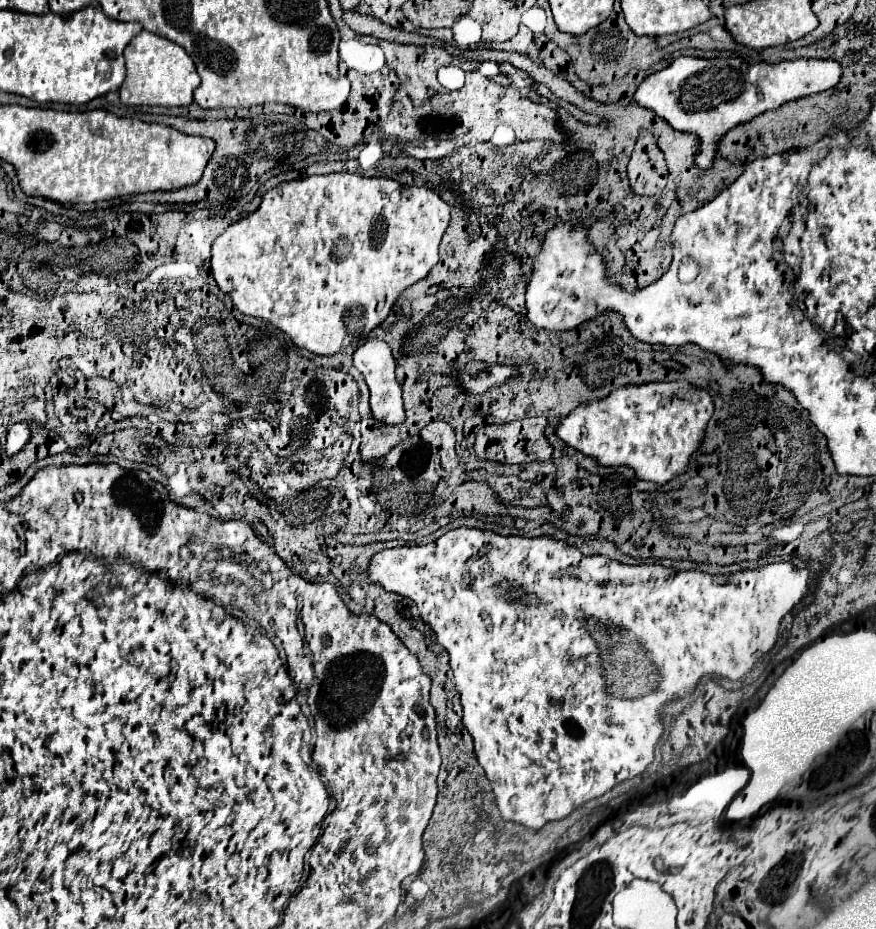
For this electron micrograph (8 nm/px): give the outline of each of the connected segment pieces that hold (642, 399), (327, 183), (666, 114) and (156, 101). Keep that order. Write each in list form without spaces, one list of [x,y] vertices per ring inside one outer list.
[[[685,381],[627,385],[605,399],[579,405],[561,419],[557,435],[577,451],[593,455],[601,465],[627,465],[639,479],[667,483],[687,469],[689,455],[699,447],[711,415],[709,393]]]
[[[329,173],[329,175],[315,175],[315,177],[307,177],[307,179],[287,181],[287,183],[281,183],[279,187],[269,189],[255,213],[251,213],[247,219],[241,219],[237,223],[229,225],[225,229],[225,233],[215,239],[215,243],[211,247],[211,275],[213,275],[219,291],[225,293],[233,301],[235,309],[241,311],[243,315],[259,317],[259,319],[271,323],[273,327],[277,327],[285,335],[289,335],[293,345],[297,345],[301,349],[307,349],[315,355],[335,355],[353,343],[357,343],[357,345],[363,343],[367,339],[367,335],[387,319],[393,305],[401,297],[401,293],[407,287],[411,287],[413,283],[417,283],[419,279],[427,277],[427,273],[439,261],[437,249],[439,249],[439,241],[447,229],[447,223],[449,223],[449,205],[437,193],[433,193],[431,189],[425,189],[425,187],[405,187],[393,179],[385,179],[385,177],[365,179],[355,173]]]
[[[677,57],[669,67],[651,73],[635,91],[635,101],[641,107],[651,109],[657,117],[665,119],[673,129],[677,131],[691,131],[697,133],[703,141],[701,153],[695,157],[697,165],[701,169],[711,167],[715,157],[715,143],[719,137],[729,131],[731,127],[751,121],[753,117],[761,115],[763,111],[775,109],[787,101],[795,101],[807,95],[815,95],[827,89],[833,89],[839,83],[841,77],[841,65],[833,59],[795,59],[795,61],[781,61],[781,63],[745,63],[739,57],[731,59],[697,59],[697,57]]]
[[[143,29],[135,39],[131,39],[131,45],[127,45],[127,51],[123,53],[127,63],[127,79],[119,87],[121,103],[159,107],[193,103],[193,89],[199,85],[199,75],[191,63],[191,57],[179,45]]]

